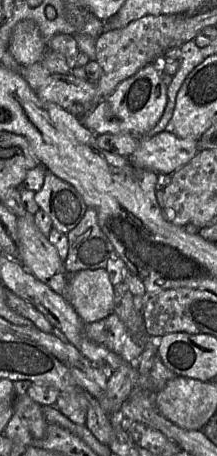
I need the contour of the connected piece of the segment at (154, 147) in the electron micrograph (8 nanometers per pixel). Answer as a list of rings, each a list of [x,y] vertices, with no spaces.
[[[165,129],[154,136],[141,137],[128,160],[138,169],[171,175],[189,163],[198,152],[198,141],[179,138]]]

